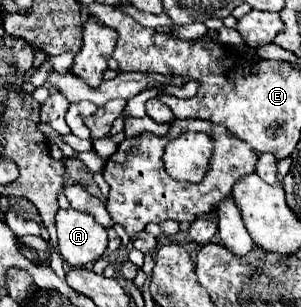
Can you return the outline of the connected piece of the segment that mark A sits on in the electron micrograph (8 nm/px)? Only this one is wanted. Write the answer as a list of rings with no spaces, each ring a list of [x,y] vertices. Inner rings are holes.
[[[60,208],[56,216],[56,230],[60,254],[70,266],[96,262],[106,252],[106,230],[86,212]]]

